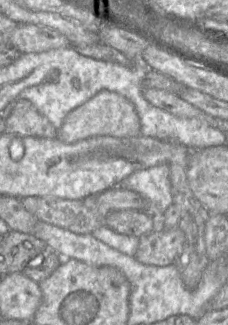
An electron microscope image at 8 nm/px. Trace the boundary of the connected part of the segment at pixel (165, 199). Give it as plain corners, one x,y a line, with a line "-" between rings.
160,164
134,172
116,187
137,192
147,201
147,214
154,221
154,230
163,230
164,214
172,204
169,164

